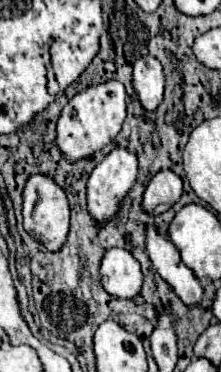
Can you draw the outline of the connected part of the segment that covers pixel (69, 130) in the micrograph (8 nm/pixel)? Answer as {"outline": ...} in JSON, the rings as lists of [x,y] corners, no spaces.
{"outline":[[[108,80],[74,94],[74,98],[62,108],[56,128],[56,144],[66,160],[76,162],[80,158],[92,156],[96,150],[110,144],[110,140],[120,132],[126,118],[126,90],[120,80]]]}

